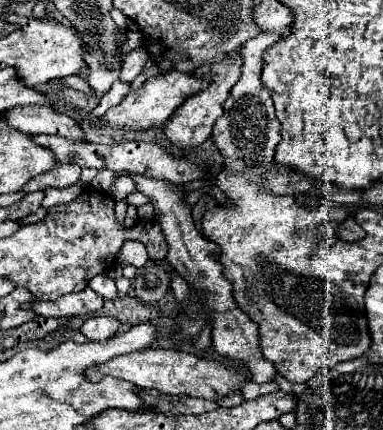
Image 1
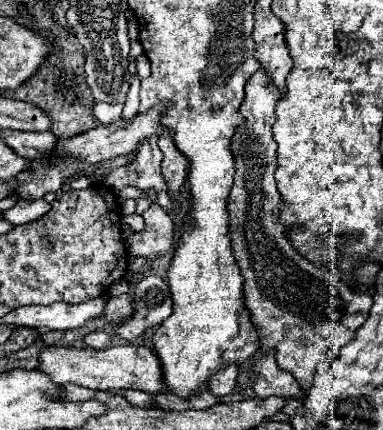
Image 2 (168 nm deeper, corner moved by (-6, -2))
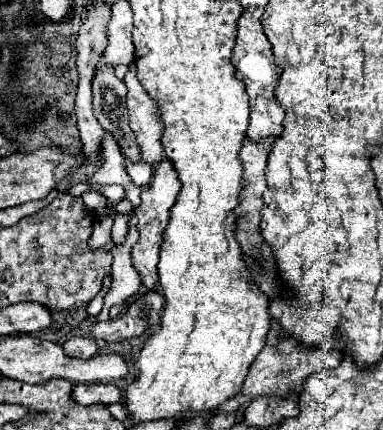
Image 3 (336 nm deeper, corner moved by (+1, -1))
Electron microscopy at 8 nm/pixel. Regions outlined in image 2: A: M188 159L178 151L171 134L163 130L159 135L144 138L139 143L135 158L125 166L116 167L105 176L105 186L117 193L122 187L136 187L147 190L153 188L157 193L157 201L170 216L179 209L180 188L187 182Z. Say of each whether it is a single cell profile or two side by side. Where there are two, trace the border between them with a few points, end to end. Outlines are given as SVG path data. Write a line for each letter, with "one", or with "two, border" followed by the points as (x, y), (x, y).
A: two, border (159, 135), (157, 146), (162, 154), (160, 171), (166, 183), (166, 189), (175, 197)

